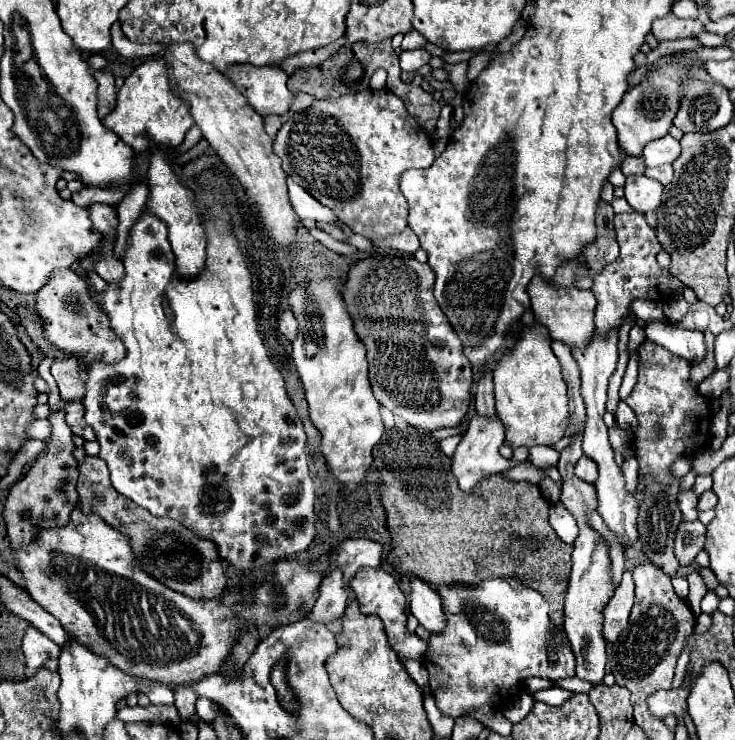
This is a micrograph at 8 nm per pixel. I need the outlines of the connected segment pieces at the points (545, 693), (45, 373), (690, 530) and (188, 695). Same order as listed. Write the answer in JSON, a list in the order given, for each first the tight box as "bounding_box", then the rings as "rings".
[{"bounding_box":[531,686,571,706],"rings":[[[551,686],[551,688],[545,688],[545,690],[537,690],[531,696],[537,702],[547,702],[551,706],[559,706],[559,704],[563,704],[563,700],[567,700],[571,696],[571,692],[557,688],[557,686]]]},{"bounding_box":[38,357,57,390],"rings":[[[46,357],[43,359],[43,361],[38,366],[38,374],[43,378],[44,380],[47,380],[47,384],[53,388],[53,390],[57,390],[57,384],[55,384],[55,380],[53,376],[50,373],[50,368],[53,364],[53,359]]]},{"bounding_box":[675,520,707,566],"rings":[[[699,520],[679,524],[677,536],[675,536],[675,556],[681,562],[681,566],[689,566],[695,560],[697,552],[703,550],[705,532],[707,528]]]},{"bounding_box":[175,688,197,724],"rings":[[[179,688],[175,692],[175,708],[181,716],[181,722],[185,724],[187,722],[187,716],[193,716],[195,714],[195,702],[197,702],[197,696],[191,688]]]}]

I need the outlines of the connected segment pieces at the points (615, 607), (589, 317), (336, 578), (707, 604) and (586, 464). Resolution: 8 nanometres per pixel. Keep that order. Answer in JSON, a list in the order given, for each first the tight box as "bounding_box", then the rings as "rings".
[{"bounding_box":[603,572,635,642],"rings":[[[623,572],[623,580],[603,610],[603,636],[607,642],[615,642],[619,632],[625,630],[629,612],[635,598],[635,584],[631,572]]]},{"bounding_box":[529,276,597,348],"rings":[[[535,276],[535,280],[529,284],[529,296],[531,296],[531,310],[535,312],[537,322],[549,330],[549,336],[553,340],[561,340],[569,348],[585,348],[585,344],[589,344],[595,330],[593,310],[597,304],[595,294],[591,290],[555,288],[551,282],[545,282],[541,276]]]},{"bounding_box":[307,568,349,624],"rings":[[[337,568],[323,578],[319,586],[319,598],[307,618],[323,624],[333,622],[343,616],[347,602],[349,602],[349,590],[343,584],[343,572]]]},{"bounding_box":[701,592,719,614],"rings":[[[707,592],[701,600],[701,612],[713,614],[717,610],[717,606],[719,606],[719,596],[715,592]]]},{"bounding_box":[575,456,597,484],"rings":[[[583,456],[577,464],[575,464],[575,476],[579,476],[583,482],[589,482],[593,484],[597,480],[597,468],[595,468],[595,462],[587,456]]]}]

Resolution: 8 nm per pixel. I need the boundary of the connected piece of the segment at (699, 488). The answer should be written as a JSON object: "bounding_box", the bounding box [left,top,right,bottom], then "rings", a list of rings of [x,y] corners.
{"bounding_box":[693,474,713,496],"rings":[[[701,474],[701,476],[697,476],[697,480],[695,480],[695,484],[693,484],[693,492],[695,492],[697,496],[701,496],[705,490],[711,488],[711,484],[713,484],[711,474]]]}

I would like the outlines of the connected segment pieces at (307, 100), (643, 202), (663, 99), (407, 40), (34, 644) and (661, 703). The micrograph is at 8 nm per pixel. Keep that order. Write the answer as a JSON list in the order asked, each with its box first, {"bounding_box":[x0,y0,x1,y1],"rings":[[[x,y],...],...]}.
[{"bounding_box":[291,94,315,112],"rings":[[[297,94],[291,110],[293,110],[293,112],[305,112],[313,102],[315,102],[313,96],[309,96],[309,94]]]},{"bounding_box":[625,176,663,214],"rings":[[[629,176],[625,184],[625,200],[641,214],[657,210],[661,204],[663,186],[647,176]]]},{"bounding_box":[613,62,711,156],"rings":[[[673,62],[669,66],[661,66],[653,72],[649,72],[643,82],[639,86],[633,86],[623,100],[619,102],[619,106],[613,112],[613,124],[617,128],[617,136],[619,136],[619,146],[623,148],[625,154],[629,156],[641,156],[643,148],[647,142],[657,140],[661,136],[665,136],[673,124],[673,118],[679,110],[679,100],[681,100],[681,82],[685,78],[703,78],[703,80],[711,80],[711,76],[707,74],[705,66],[701,62],[695,62],[691,66],[683,64],[683,62]]]},{"bounding_box":[401,30,425,50],"rings":[[[411,30],[409,34],[405,34],[403,42],[401,42],[401,48],[403,50],[415,50],[415,48],[423,48],[425,46],[425,38],[417,32],[417,30]]]},{"bounding_box":[23,626,59,676],"rings":[[[29,626],[25,632],[25,638],[23,638],[23,654],[27,660],[27,664],[25,664],[27,676],[33,676],[47,660],[59,656],[59,648],[53,640],[49,640],[39,630]]]},{"bounding_box":[647,688,689,722],"rings":[[[677,688],[677,690],[659,690],[655,694],[651,694],[647,698],[649,710],[655,716],[669,716],[675,714],[679,722],[683,722],[683,710],[687,708],[687,696],[689,696],[689,688]]]}]

